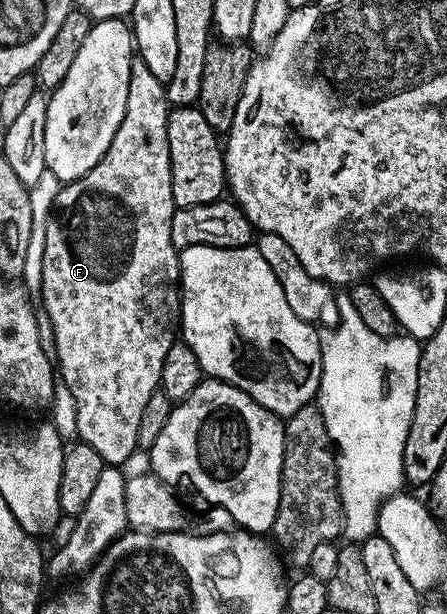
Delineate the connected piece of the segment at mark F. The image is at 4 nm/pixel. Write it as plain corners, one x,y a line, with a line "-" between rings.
135,57
130,64
130,79
128,80
128,104
124,112
124,120
120,120
120,128
116,128
116,136
112,136
112,144
108,148
108,152
96,163
90,171
84,176
80,176
75,182
67,182
61,187
58,195
54,200
54,207
50,211
50,218
47,220
47,243
44,245
43,258
43,280
42,291
40,293
40,301
46,309
46,318
50,321
50,330
54,333
54,350
52,346
52,354
56,359
56,370
60,375
61,381
66,382
69,390
72,392
73,398
76,399
76,428
78,429
78,438
88,443
92,448
96,448
96,452
100,452
100,456
106,461
107,466
125,467
125,462
133,456
134,450
139,449
138,437
140,436
140,416
144,412
148,399
151,398
152,392
160,389
162,380
162,369
164,368
164,356
168,356
168,348
172,348
172,344
176,340
176,335
180,330
180,319
182,316
182,292
180,289
180,279
182,277
182,269
178,266
178,256
180,251
172,244
172,216
176,209
172,200
172,172
170,171
170,153
168,152
168,128
166,127
166,116
168,113
168,103
166,100
166,88
163,82
156,80
156,76
152,76
148,64
144,64
144,60

